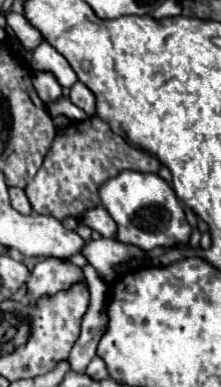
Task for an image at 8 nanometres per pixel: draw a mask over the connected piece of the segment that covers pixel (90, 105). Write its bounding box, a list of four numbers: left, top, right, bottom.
[70,81,96,117]

